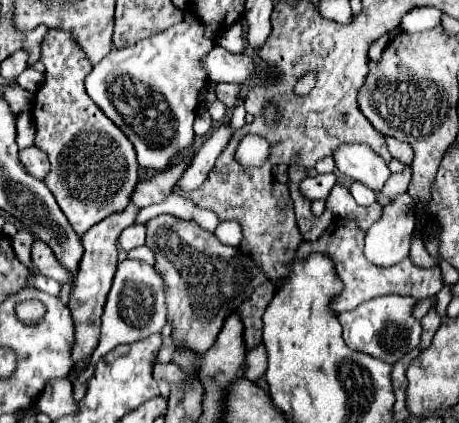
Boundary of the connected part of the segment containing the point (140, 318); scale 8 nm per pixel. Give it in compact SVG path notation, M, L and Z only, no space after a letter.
M128 258L122 260L116 268L112 290L108 292L108 300L106 300L106 306L104 306L98 348L92 352L90 368L82 374L82 378L78 378L74 382L72 398L78 402L84 396L86 380L92 376L94 364L98 362L98 358L108 354L118 344L132 344L132 342L138 342L142 338L148 338L150 334L160 332L164 324L166 324L166 304L164 304L164 284L162 284L160 274L146 262L128 260Z

